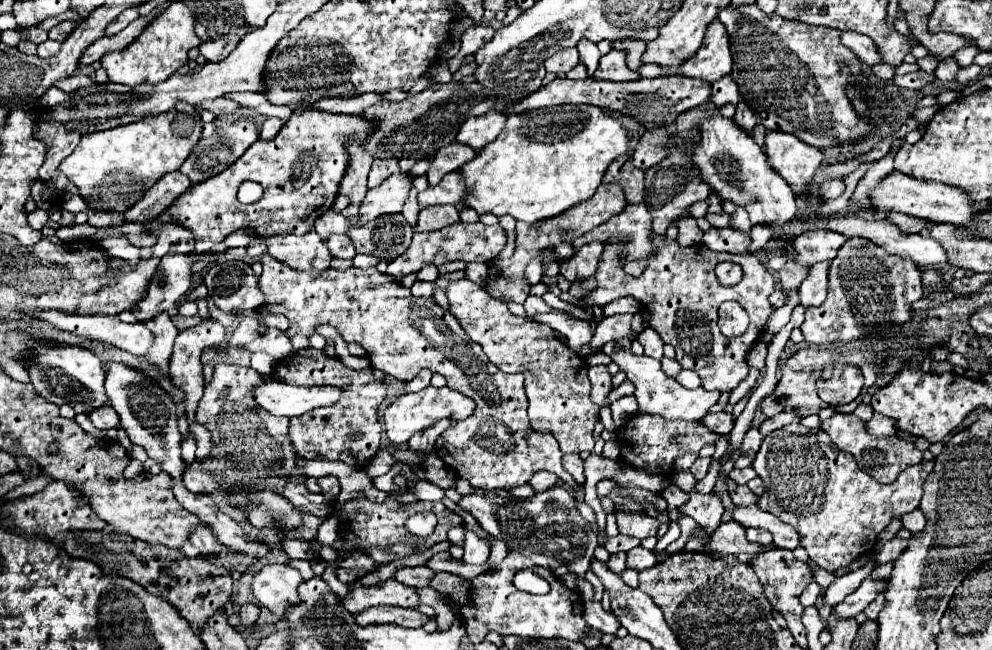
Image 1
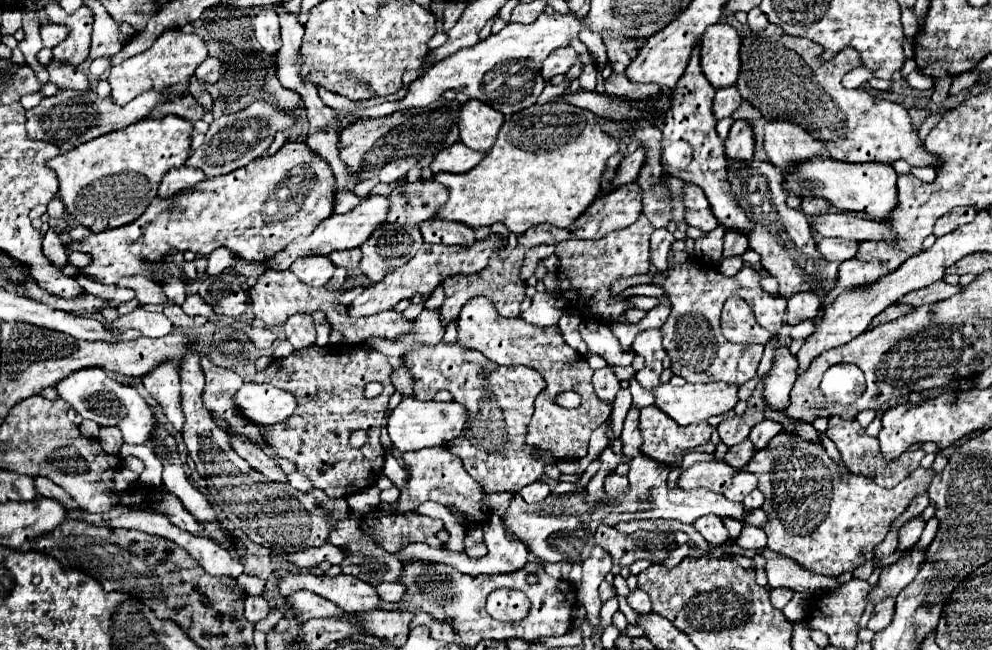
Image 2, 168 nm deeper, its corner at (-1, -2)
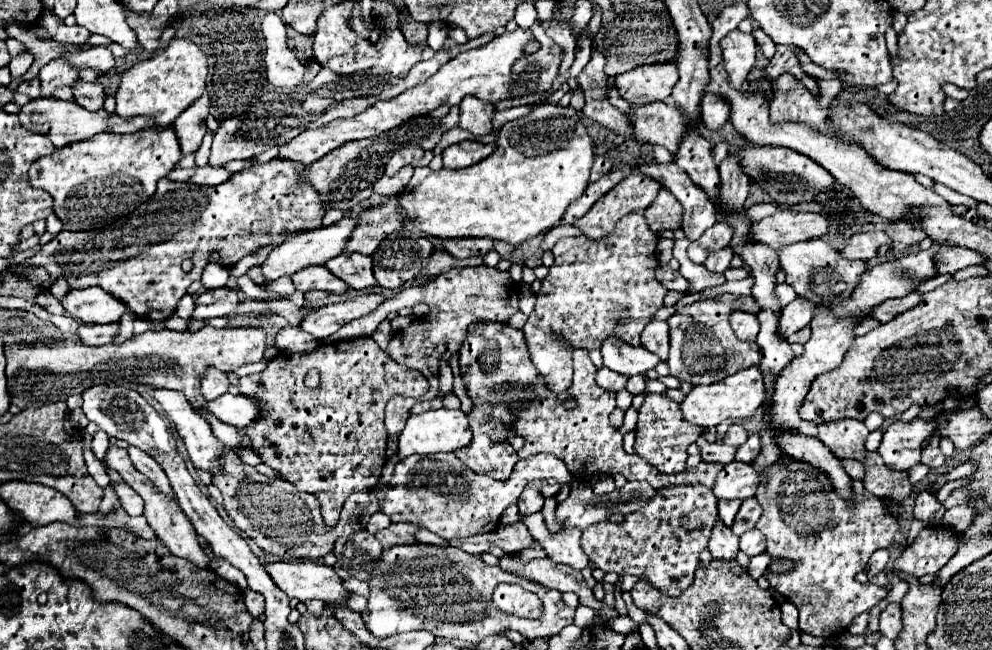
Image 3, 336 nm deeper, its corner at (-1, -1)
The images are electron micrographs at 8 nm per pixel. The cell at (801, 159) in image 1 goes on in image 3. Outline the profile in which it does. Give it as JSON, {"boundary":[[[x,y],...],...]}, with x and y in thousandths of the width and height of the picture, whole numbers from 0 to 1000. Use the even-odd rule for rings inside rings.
{"boundary":[[[788,114],[780,126],[780,151],[776,157],[778,188],[808,188],[817,197],[829,197],[835,182],[837,157],[849,138],[847,123],[825,123],[825,148],[815,142],[798,114]]]}

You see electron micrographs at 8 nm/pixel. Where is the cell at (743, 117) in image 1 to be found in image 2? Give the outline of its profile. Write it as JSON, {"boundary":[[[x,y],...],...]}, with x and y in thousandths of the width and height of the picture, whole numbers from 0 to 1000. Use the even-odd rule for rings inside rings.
{"boundary":[[[742,183],[730,223],[732,223],[732,238],[736,245],[758,245],[758,235],[760,235],[760,205],[758,205],[756,186]]]}

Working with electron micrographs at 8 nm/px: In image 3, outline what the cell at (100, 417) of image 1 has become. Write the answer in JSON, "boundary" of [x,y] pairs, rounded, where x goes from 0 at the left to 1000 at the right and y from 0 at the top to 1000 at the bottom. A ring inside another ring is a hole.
{"boundary":[[[111,686],[109,698],[107,698],[107,714],[109,714],[111,720],[115,720],[115,723],[123,732],[123,738],[125,738],[129,748],[133,748],[133,751],[143,763],[143,769],[145,769],[145,794],[147,794],[149,806],[153,809],[153,815],[157,818],[157,825],[163,831],[163,837],[165,837],[175,855],[188,858],[190,865],[198,868],[200,874],[212,874],[212,858],[206,852],[206,846],[204,846],[204,840],[202,840],[202,834],[200,834],[198,815],[194,812],[194,803],[190,800],[190,794],[185,794],[185,788],[183,788],[183,782],[179,778],[177,766],[169,769],[169,763],[165,763],[165,760],[151,742],[149,732],[141,729],[141,726],[133,717],[133,711],[131,711],[131,705],[129,705],[129,695],[127,695],[125,689]]]}

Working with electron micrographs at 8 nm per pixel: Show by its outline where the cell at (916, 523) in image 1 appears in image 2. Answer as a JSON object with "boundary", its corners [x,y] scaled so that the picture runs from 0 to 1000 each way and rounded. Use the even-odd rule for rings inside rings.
{"boundary":[[[938,798],[938,802],[933,805],[931,817],[929,817],[927,832],[925,832],[925,835],[923,835],[919,845],[915,845],[911,854],[917,854],[917,851],[919,851],[919,848],[923,848],[923,845],[933,845],[933,842],[940,835],[942,823],[944,823],[944,808],[946,808],[946,802],[944,802],[944,798]]]}

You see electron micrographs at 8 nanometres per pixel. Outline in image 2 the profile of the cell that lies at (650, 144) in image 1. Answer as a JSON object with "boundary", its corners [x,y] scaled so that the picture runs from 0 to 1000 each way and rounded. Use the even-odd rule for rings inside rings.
{"boundary":[[[645,223],[637,238],[629,242],[629,248],[625,251],[623,266],[621,266],[619,278],[617,278],[617,288],[625,288],[625,285],[641,278],[645,260],[649,257],[649,248],[651,248],[651,226]]]}

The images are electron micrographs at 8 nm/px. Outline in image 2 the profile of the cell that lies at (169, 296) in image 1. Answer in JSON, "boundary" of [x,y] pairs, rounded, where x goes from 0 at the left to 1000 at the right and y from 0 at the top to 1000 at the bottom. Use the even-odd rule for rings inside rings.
{"boundary":[[[139,469],[133,482],[119,488],[115,497],[109,497],[117,512],[125,506],[139,506],[145,518],[165,518],[173,509],[173,494],[165,482],[149,482],[143,469]]]}

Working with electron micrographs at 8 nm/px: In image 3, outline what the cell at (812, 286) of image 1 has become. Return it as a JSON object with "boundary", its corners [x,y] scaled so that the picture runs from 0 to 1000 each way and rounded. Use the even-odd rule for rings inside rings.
{"boundary":[[[806,455],[798,468],[790,471],[788,486],[786,486],[786,498],[784,498],[786,517],[794,520],[802,508],[815,502],[817,492],[819,492],[819,480],[821,480],[821,468],[810,462],[810,458],[806,458]]]}

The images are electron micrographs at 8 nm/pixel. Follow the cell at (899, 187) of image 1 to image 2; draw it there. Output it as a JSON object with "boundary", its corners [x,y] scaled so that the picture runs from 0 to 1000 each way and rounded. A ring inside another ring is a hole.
{"boundary":[[[821,242],[819,248],[806,251],[804,260],[792,269],[792,288],[796,297],[806,303],[831,303],[843,322],[849,325],[869,325],[877,331],[877,337],[891,340],[903,322],[905,297],[903,297],[903,263],[899,254],[887,251],[849,251],[839,242]]]}

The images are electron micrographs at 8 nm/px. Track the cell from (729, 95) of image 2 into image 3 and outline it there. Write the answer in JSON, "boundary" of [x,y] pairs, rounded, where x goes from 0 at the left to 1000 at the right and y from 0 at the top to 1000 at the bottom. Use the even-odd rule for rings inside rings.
{"boundary":[[[710,145],[710,154],[706,154],[706,185],[710,185],[714,200],[724,200],[734,185],[734,160],[720,145]]]}

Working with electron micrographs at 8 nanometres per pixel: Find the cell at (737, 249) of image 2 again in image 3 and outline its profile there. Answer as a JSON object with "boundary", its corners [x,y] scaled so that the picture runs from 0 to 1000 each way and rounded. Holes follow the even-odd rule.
{"boundary":[[[724,385],[724,388],[716,391],[716,394],[714,394],[714,400],[710,403],[710,412],[712,412],[712,415],[716,415],[716,418],[730,422],[730,418],[734,415],[736,403],[738,403],[738,397],[734,397],[734,394],[738,394],[734,385]]]}

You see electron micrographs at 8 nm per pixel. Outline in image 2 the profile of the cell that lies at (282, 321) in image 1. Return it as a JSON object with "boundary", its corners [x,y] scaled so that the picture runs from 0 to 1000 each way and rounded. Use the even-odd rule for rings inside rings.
{"boundary":[[[304,482],[304,485],[294,485],[288,497],[286,497],[286,512],[288,522],[298,534],[298,537],[306,537],[310,531],[317,531],[319,525],[319,506],[317,506],[317,494],[313,485]]]}

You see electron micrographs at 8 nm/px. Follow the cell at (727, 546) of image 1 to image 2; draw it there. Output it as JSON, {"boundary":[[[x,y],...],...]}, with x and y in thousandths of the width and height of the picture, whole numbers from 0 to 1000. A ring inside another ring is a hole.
{"boundary":[[[730,795],[730,811],[734,814],[734,823],[736,823],[734,834],[740,834],[742,831],[742,826],[749,814],[750,805],[748,805],[748,802],[734,798],[734,795]]]}

